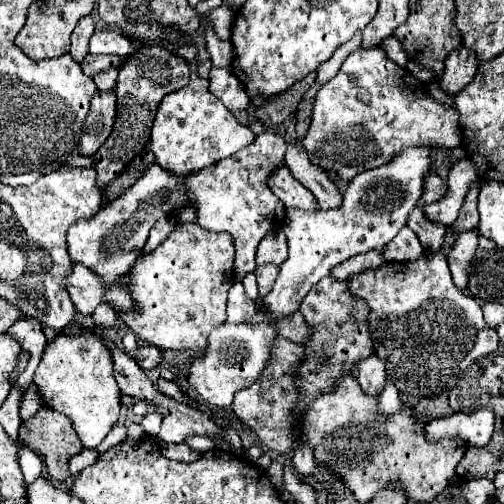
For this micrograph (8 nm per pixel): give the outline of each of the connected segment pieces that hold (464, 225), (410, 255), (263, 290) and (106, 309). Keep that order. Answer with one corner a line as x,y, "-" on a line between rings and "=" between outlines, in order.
474,182
464,198
462,210
456,218
456,222
448,228
448,232
462,232
462,230
472,230
478,226
478,206
476,206
476,194
480,194
480,182
=
404,226
392,244
384,246
386,262
414,262
424,254
424,248
416,234
=
276,264
256,266
254,274
256,274
256,280
258,280
260,296
266,296
266,294
272,290
272,284
274,284
274,280
276,280
276,276
278,276
278,266
276,266
=
102,302
102,304
94,310
92,318
94,318
96,326
106,328
106,326
112,326
112,324
114,324
114,320
116,320
116,312
114,312
106,302

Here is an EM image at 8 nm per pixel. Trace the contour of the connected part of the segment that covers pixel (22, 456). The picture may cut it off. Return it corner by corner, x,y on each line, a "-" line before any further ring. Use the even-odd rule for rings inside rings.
22,446
18,450
18,462
22,466
22,472
24,472
24,478
26,478
26,484
30,484
32,480
36,480
36,476
40,476
42,472
42,460
40,456
30,450
28,446

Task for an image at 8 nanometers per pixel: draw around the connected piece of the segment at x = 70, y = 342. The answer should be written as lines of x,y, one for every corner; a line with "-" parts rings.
58,334
46,346
46,352
34,372
34,384
48,408
70,418
84,448
96,448
118,420
122,394
112,376
110,350
100,342
100,338
86,334

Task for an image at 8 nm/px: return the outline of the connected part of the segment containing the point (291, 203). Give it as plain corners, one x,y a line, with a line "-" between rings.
280,164
268,176
268,188
286,204
286,208
300,208
300,210
316,210
316,198
308,192
288,170
286,164

